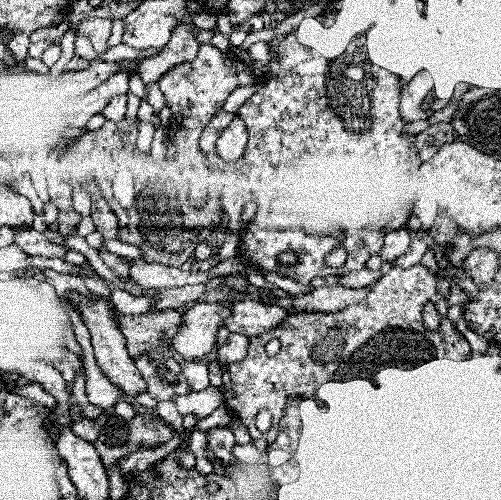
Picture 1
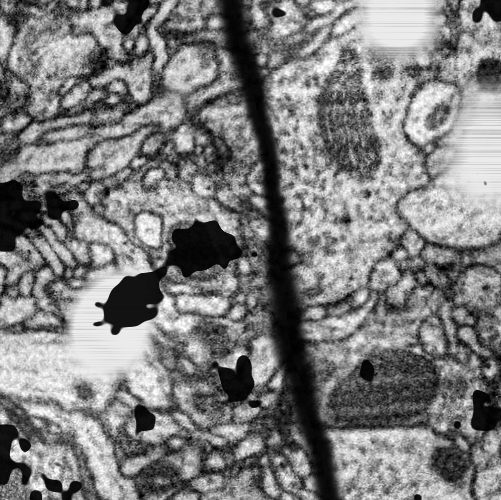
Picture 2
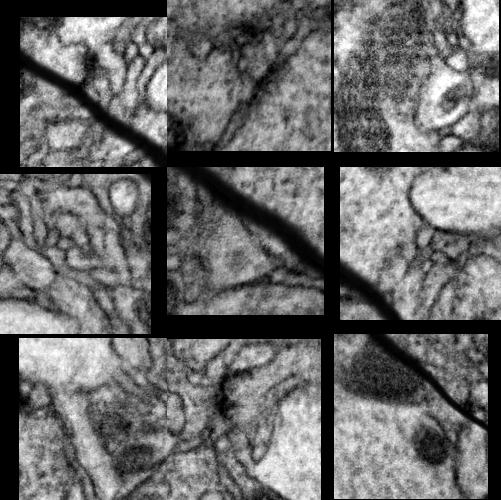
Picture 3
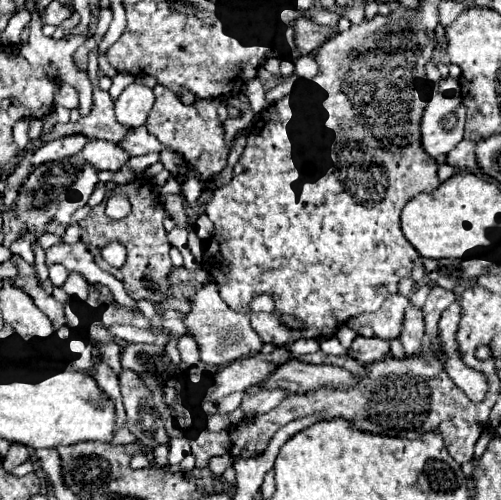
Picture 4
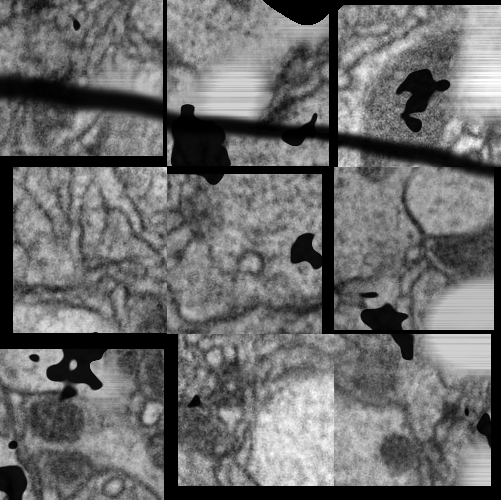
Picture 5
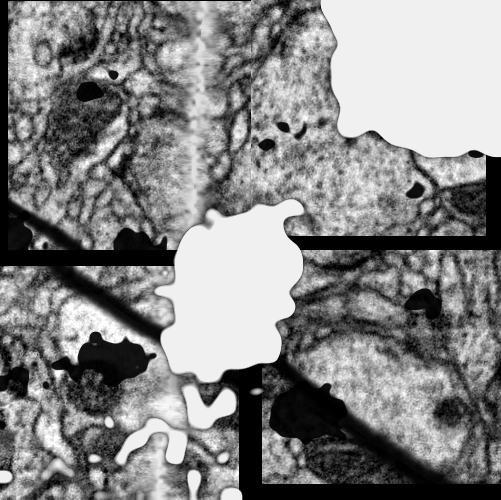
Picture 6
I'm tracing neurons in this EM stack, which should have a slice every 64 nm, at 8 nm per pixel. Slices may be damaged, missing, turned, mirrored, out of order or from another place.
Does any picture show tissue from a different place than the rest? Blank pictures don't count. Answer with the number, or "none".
none

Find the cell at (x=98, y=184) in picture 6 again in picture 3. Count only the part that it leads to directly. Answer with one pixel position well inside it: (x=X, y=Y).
(x=67, y=223)

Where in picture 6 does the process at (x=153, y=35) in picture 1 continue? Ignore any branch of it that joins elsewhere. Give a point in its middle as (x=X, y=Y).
(x=174, y=55)

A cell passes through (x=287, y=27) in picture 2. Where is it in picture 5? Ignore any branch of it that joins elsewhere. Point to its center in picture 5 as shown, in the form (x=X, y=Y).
(x=359, y=45)

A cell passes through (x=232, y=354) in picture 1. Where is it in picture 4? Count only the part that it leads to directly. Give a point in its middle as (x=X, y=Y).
(x=263, y=402)

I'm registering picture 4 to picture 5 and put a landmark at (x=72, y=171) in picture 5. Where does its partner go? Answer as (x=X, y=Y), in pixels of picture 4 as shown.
(x=46, y=253)

